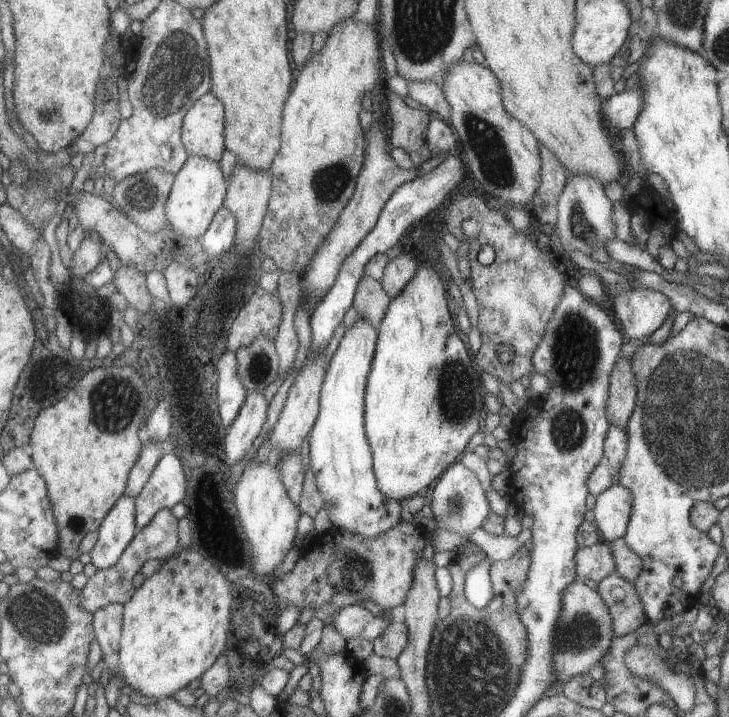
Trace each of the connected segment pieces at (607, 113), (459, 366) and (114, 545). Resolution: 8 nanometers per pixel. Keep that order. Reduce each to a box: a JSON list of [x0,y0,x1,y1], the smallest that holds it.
[[599,86,641,129],[364,263,488,502],[89,494,137,569]]

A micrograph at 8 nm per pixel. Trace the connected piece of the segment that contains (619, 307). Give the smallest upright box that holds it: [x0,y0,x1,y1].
[612,287,673,341]

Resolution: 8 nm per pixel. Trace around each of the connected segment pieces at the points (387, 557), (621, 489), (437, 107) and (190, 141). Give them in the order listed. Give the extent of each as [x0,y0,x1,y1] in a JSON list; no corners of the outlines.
[[268,520,427,617],[594,482,632,544],[407,80,450,122],[181,94,225,162]]

